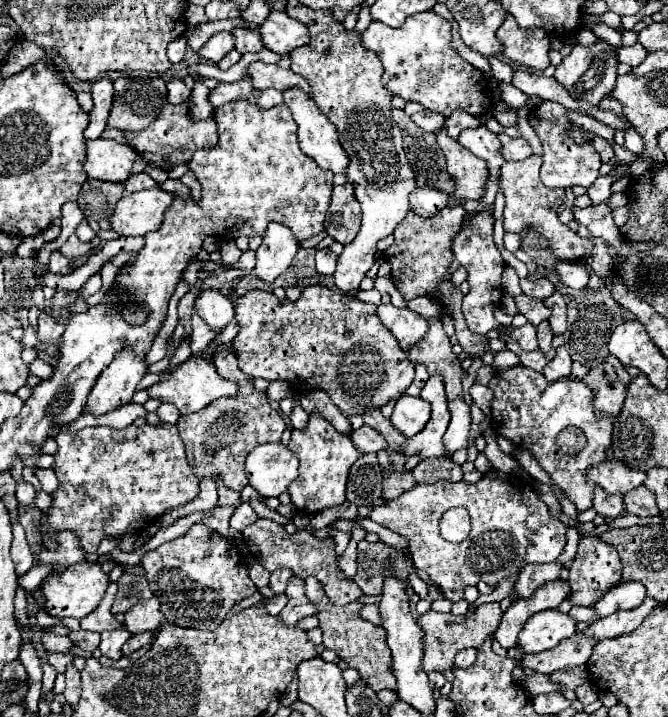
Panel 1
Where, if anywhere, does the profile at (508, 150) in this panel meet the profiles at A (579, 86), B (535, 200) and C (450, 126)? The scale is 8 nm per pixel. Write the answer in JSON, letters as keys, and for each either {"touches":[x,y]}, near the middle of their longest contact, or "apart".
{"A":"apart","B":{"touches":[520,160]},"C":"apart"}

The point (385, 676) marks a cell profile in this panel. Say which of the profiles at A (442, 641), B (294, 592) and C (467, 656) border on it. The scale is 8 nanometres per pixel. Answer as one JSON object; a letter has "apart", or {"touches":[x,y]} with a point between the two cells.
{"A":"apart","B":{"touches":[309,598]},"C":"apart"}

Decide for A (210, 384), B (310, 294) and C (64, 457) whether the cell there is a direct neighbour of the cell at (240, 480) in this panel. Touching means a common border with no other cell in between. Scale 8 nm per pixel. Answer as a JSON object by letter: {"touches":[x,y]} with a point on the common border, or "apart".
{"A":{"touches":[220,396]},"B":{"touches":[238,363]},"C":{"touches":[185,453]}}

